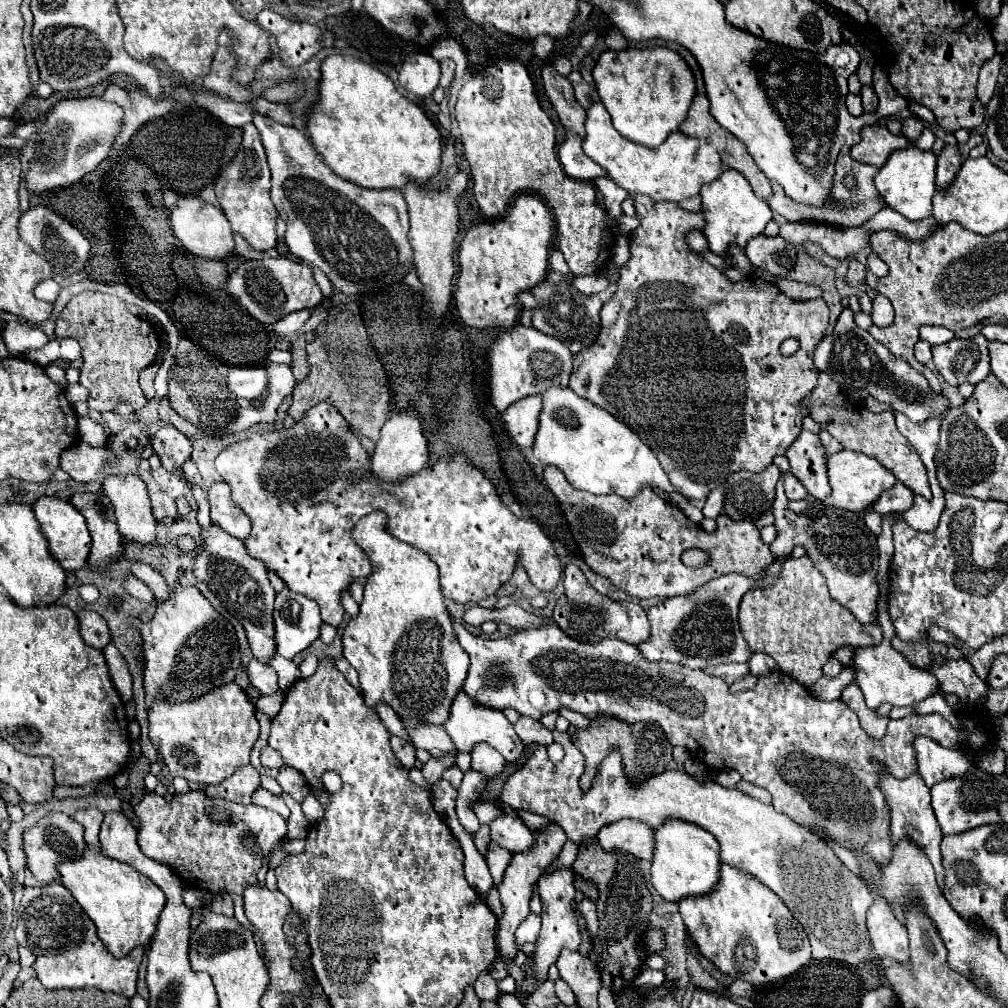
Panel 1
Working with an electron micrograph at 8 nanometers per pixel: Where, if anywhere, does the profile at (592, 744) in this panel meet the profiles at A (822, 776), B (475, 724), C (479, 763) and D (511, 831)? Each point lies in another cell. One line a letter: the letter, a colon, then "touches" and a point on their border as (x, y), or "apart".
A: touches (642, 722)
B: apart
C: apart
D: apart

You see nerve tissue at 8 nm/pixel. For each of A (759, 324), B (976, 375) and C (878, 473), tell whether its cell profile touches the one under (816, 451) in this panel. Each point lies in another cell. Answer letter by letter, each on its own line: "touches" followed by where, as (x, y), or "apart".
A: touches (793, 441)
B: apart
C: touches (827, 478)

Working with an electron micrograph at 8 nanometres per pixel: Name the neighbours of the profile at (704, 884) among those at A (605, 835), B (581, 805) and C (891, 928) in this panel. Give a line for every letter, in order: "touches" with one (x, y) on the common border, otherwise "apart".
A: touches (654, 844)
B: touches (699, 827)
C: apart

